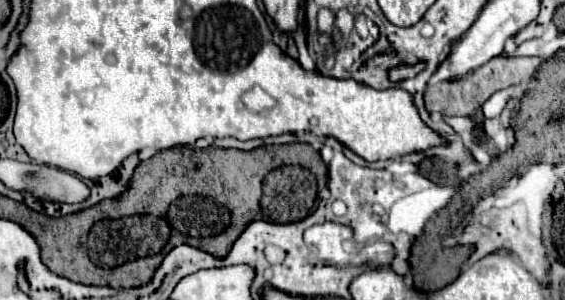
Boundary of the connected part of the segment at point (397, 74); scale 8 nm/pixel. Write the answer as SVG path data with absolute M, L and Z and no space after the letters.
M422 62L416 64L416 66L398 66L398 68L390 70L390 80L398 82L398 80L404 80L404 78L412 78L412 76L416 76L422 68L424 68Z

